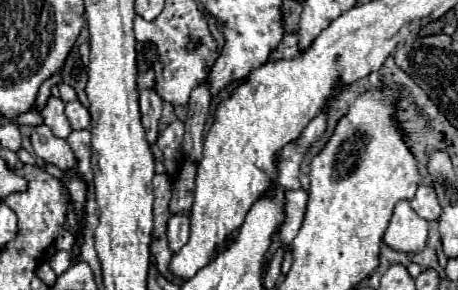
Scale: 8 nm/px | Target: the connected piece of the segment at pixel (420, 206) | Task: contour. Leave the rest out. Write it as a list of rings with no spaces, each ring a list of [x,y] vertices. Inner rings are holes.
[[[420,185],[418,187],[416,197],[410,201],[410,205],[420,217],[424,217],[428,221],[438,219],[440,213],[442,213],[438,197],[436,197],[436,191],[434,191],[434,187],[428,187],[428,185]]]

